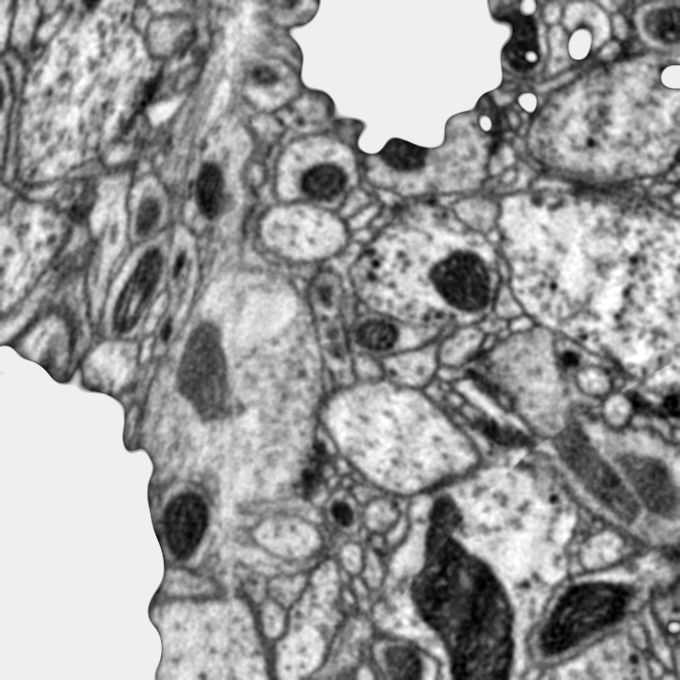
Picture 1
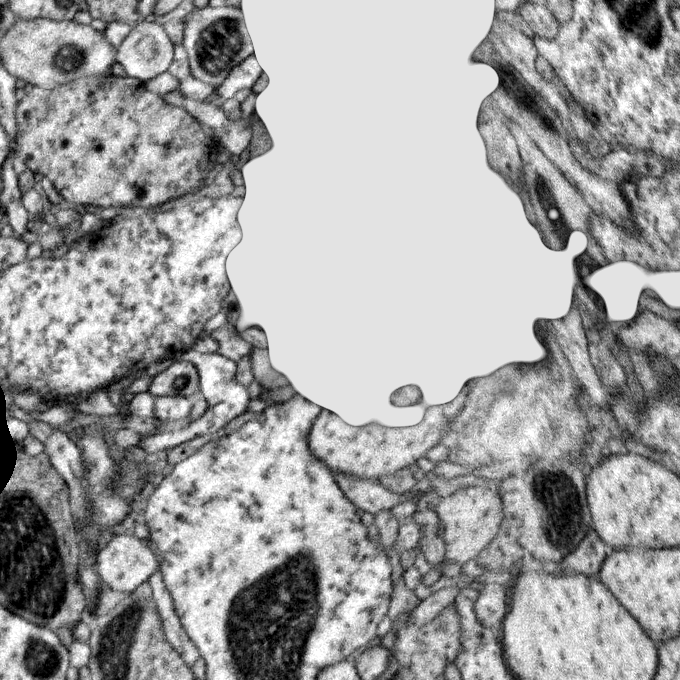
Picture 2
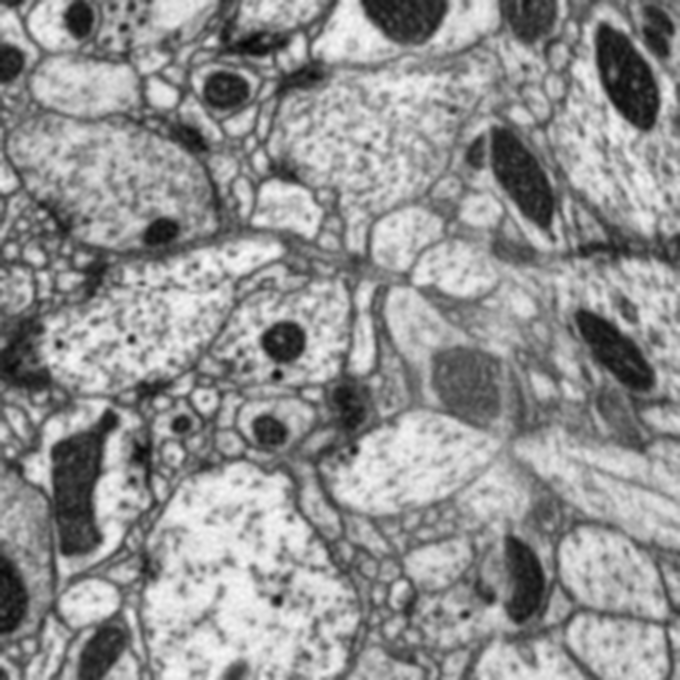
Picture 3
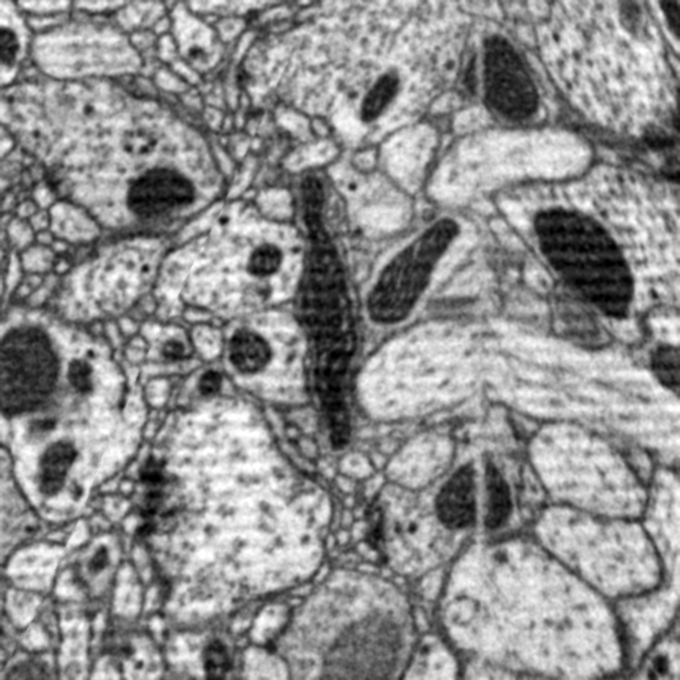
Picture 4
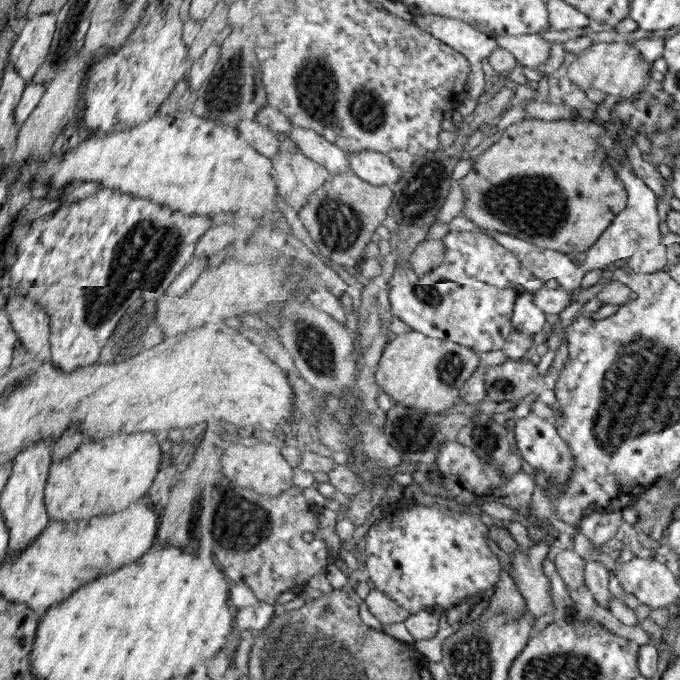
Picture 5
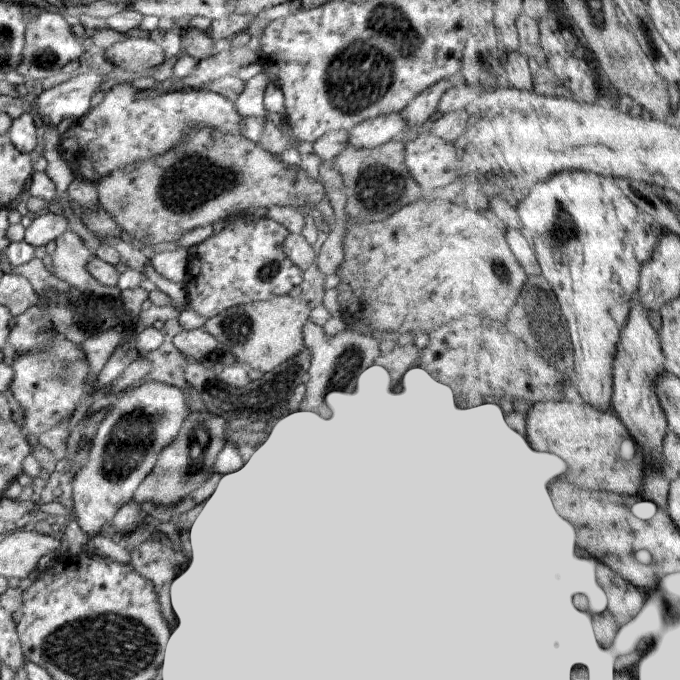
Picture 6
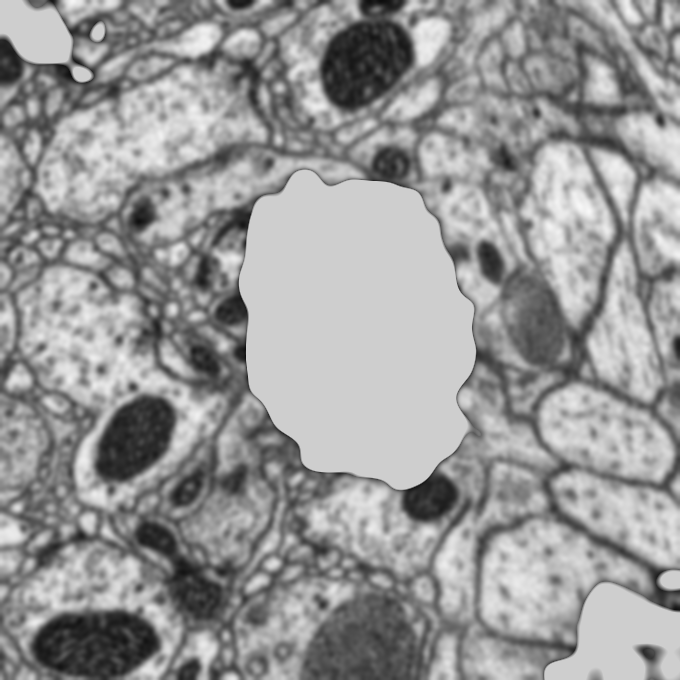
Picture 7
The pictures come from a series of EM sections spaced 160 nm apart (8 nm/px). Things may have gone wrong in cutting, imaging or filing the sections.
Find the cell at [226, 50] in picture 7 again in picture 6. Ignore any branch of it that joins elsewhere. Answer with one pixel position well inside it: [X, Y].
[217, 66]

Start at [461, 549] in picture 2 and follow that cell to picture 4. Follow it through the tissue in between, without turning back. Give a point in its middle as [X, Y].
[423, 457]

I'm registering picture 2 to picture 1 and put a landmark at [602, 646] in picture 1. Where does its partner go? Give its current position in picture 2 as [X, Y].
[146, 658]

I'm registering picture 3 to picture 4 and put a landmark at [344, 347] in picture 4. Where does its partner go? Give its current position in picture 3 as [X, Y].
[369, 423]

